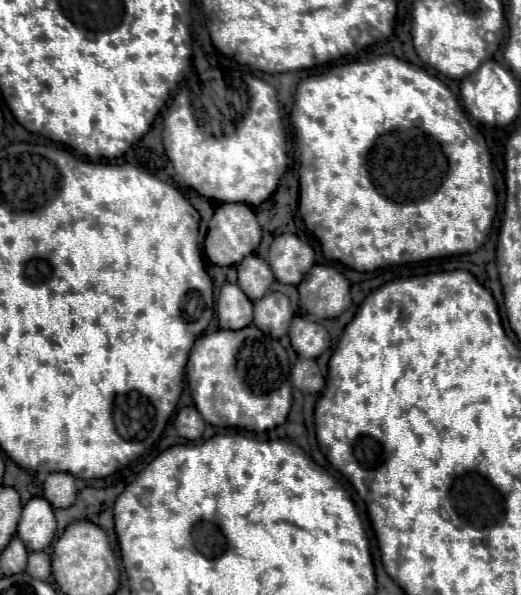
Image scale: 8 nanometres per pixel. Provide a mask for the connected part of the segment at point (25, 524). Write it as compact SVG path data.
M32 497L22 511L22 519L18 523L18 537L26 545L28 551L48 549L56 531L54 509L46 499Z

